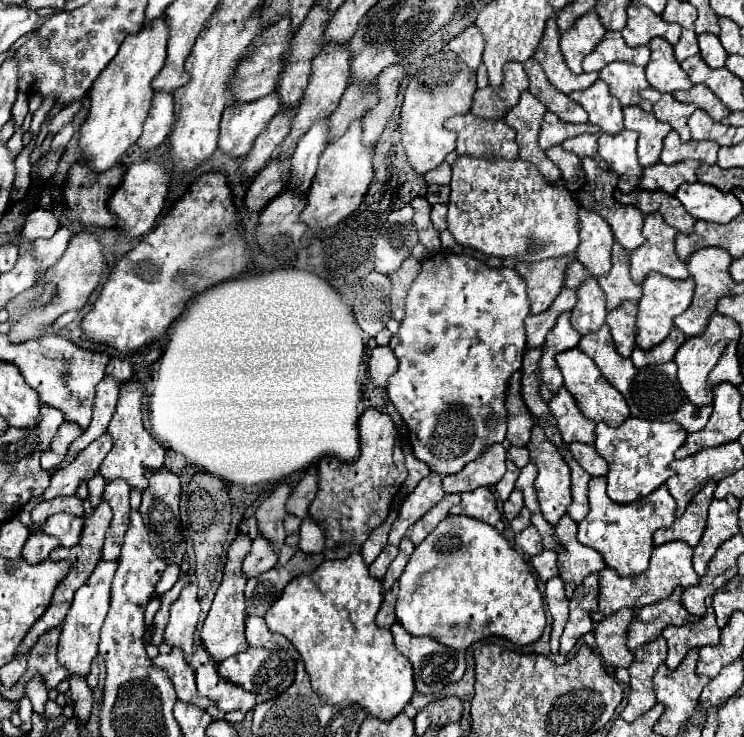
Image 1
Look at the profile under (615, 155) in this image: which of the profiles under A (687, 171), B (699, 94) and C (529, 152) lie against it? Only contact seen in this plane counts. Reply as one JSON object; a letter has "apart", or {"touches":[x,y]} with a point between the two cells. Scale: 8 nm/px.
{"A":{"touches":[639,177]},"B":"apart","C":"apart"}

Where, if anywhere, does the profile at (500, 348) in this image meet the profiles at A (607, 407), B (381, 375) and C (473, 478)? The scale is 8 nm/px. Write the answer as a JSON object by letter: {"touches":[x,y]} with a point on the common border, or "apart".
{"A":"apart","B":{"touches":[397,365]},"C":{"touches":[473,461]}}

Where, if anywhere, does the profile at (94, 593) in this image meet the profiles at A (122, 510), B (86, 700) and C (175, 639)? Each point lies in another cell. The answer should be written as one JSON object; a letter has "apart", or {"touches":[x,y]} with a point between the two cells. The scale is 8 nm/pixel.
{"A":{"touches":[109,560]},"B":{"touches":[78,675]},"C":"apart"}

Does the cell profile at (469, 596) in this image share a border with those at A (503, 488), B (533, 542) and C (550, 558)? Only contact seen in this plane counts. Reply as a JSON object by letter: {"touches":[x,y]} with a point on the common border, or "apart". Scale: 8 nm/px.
{"A":"apart","B":{"touches":[521,551]},"C":{"touches":[531,567]}}

